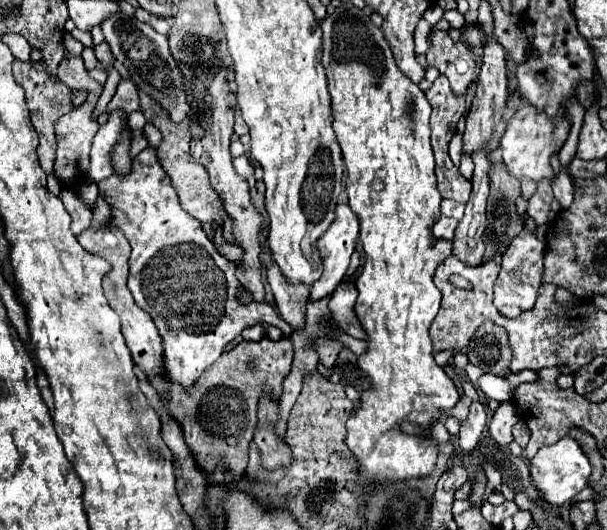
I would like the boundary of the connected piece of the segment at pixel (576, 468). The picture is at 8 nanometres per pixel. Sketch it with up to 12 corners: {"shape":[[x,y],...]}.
{"shape":[[563,437],[529,461],[543,499],[559,507],[587,487],[589,459]]}

